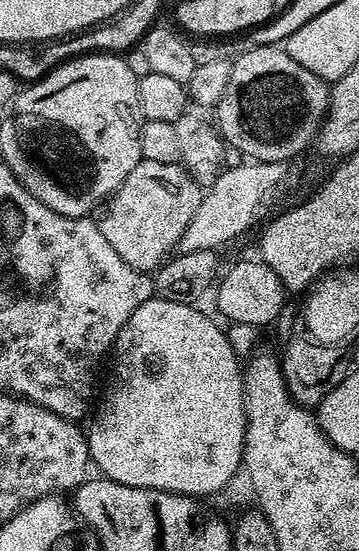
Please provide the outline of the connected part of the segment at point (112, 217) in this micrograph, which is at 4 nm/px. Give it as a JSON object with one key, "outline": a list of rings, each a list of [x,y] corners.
{"outline":[[[142,158],[114,194],[101,204],[96,222],[108,245],[120,253],[132,270],[153,273],[181,244],[184,229],[188,229],[188,221],[196,217],[203,194],[199,181],[181,162],[165,163]]]}

